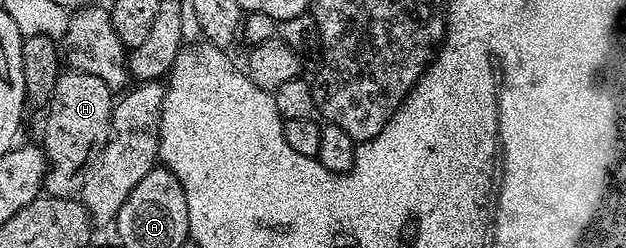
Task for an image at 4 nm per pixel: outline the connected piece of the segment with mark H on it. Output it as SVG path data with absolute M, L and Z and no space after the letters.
M66 69L49 97L45 118L45 185L44 193L51 198L71 198L81 193L85 177L100 158L113 132L114 91L87 72Z

